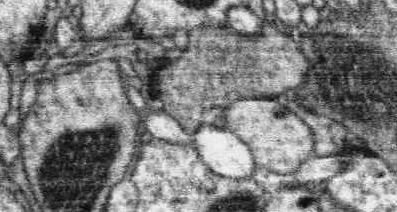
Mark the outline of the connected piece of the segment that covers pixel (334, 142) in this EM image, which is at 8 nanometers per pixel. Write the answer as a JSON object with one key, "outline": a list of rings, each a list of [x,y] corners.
{"outline":[[[306,111],[301,118],[313,132],[314,156],[328,156],[342,152],[345,147],[344,139],[349,135],[344,125],[330,118]]]}

